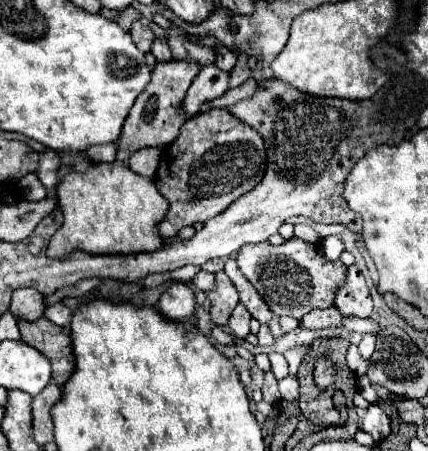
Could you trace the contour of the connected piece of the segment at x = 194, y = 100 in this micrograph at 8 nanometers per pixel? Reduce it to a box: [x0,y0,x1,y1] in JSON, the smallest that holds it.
[183,66,229,118]

